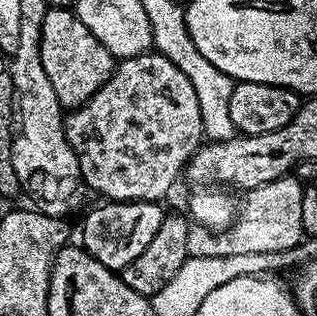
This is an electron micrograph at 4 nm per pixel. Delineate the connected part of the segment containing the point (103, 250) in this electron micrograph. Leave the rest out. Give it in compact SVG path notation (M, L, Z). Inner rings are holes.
M114 201L100 202L100 207L95 207L83 219L83 240L81 246L101 265L116 273L128 267L153 241L157 229L161 229L165 211L159 203L116 203Z

